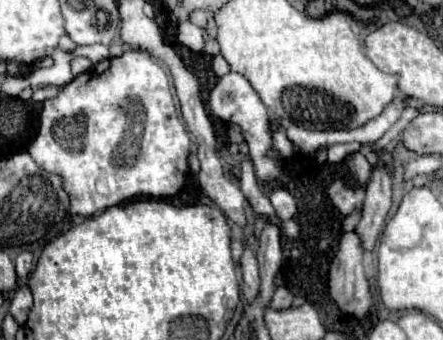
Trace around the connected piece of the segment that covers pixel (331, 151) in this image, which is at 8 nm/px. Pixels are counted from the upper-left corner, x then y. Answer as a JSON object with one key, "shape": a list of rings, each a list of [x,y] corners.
{"shape":[[[358,142],[335,144],[328,149],[327,161],[331,164],[342,162],[348,155],[359,151],[360,146]]]}

